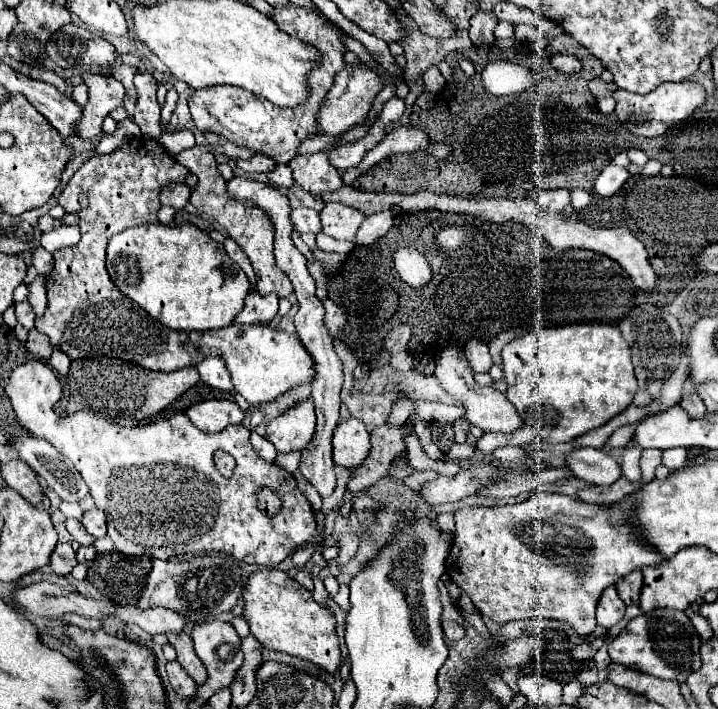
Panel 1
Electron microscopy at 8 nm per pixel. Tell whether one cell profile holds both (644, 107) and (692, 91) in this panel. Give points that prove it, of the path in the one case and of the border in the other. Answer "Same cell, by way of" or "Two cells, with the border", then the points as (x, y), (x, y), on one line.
Same cell, by way of (645, 103)

